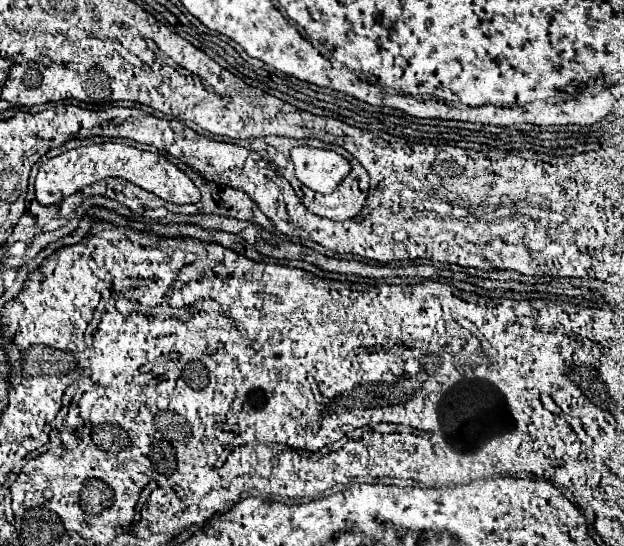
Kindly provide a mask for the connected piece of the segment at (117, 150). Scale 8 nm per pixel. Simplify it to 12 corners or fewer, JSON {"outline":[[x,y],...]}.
{"outline":[[114,142],[50,158],[36,200],[58,206],[104,178],[172,204],[200,202],[164,156]]}

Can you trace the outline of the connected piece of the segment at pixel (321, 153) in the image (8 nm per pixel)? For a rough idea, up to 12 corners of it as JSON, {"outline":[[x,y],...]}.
{"outline":[[292,148],[296,178],[332,192],[350,172],[332,150]]}

